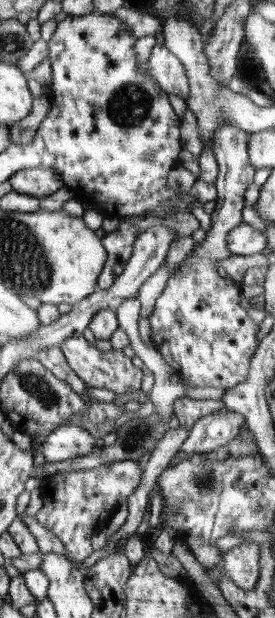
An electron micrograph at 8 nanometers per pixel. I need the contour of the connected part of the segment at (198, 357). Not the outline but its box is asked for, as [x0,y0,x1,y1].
[147,123,259,388]

